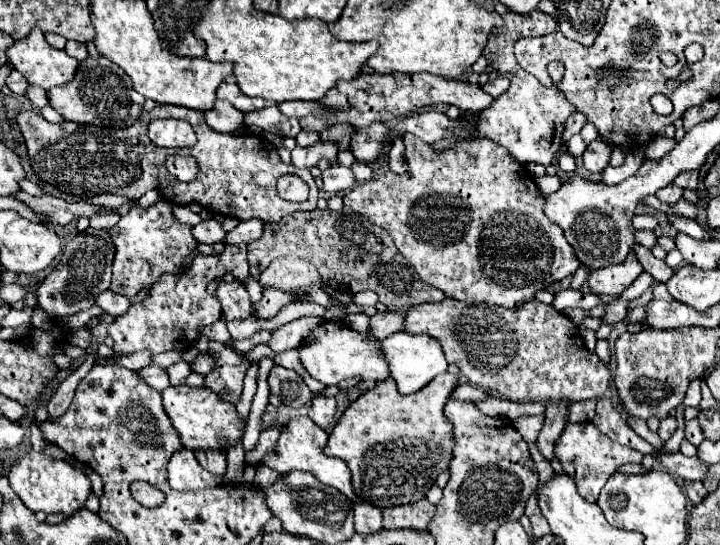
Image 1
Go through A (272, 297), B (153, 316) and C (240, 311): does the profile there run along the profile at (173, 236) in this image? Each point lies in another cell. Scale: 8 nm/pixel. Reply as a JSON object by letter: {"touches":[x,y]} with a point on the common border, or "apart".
{"A":"apart","B":{"touches":[166,272]},"C":"apart"}

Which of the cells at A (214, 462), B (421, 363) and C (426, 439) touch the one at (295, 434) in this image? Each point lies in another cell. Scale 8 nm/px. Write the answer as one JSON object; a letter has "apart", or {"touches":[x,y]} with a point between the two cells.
{"A":"apart","B":"apart","C":{"touches":[341,461]}}

